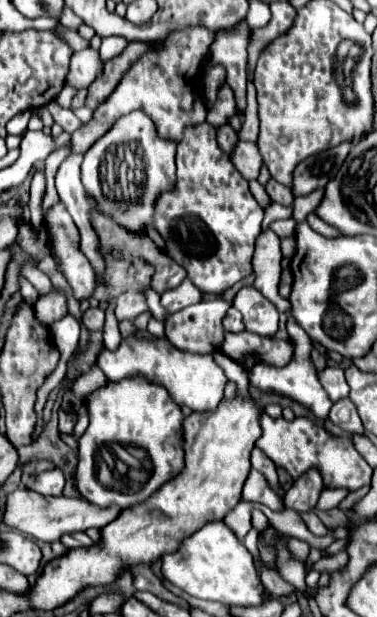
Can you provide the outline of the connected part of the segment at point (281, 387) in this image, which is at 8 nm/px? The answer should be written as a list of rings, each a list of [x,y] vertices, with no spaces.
[[[288,319],[288,335],[296,341],[296,353],[292,357],[292,361],[286,365],[286,367],[268,367],[268,365],[254,365],[252,371],[248,373],[250,377],[250,383],[256,387],[256,389],[262,389],[262,391],[272,391],[272,393],[278,393],[282,397],[288,397],[300,405],[304,405],[306,409],[312,411],[312,415],[320,421],[326,421],[328,419],[328,411],[332,407],[330,399],[326,397],[326,391],[322,389],[322,385],[318,383],[318,377],[316,377],[316,369],[310,361],[310,351],[312,351],[312,339],[306,337],[306,333],[302,331],[300,325],[296,325],[294,321]]]

